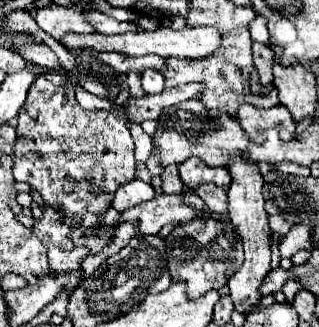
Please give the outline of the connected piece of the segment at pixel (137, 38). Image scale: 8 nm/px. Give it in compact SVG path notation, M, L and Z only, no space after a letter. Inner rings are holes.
M159 26L153 32L127 32L117 36L103 36L103 34L67 34L67 38L61 40L61 44L69 50L81 50L89 48L95 52L119 52L125 56L143 56L143 54L157 54L163 58L205 58L211 56L221 46L221 34L217 28L209 26L185 26L181 30Z

